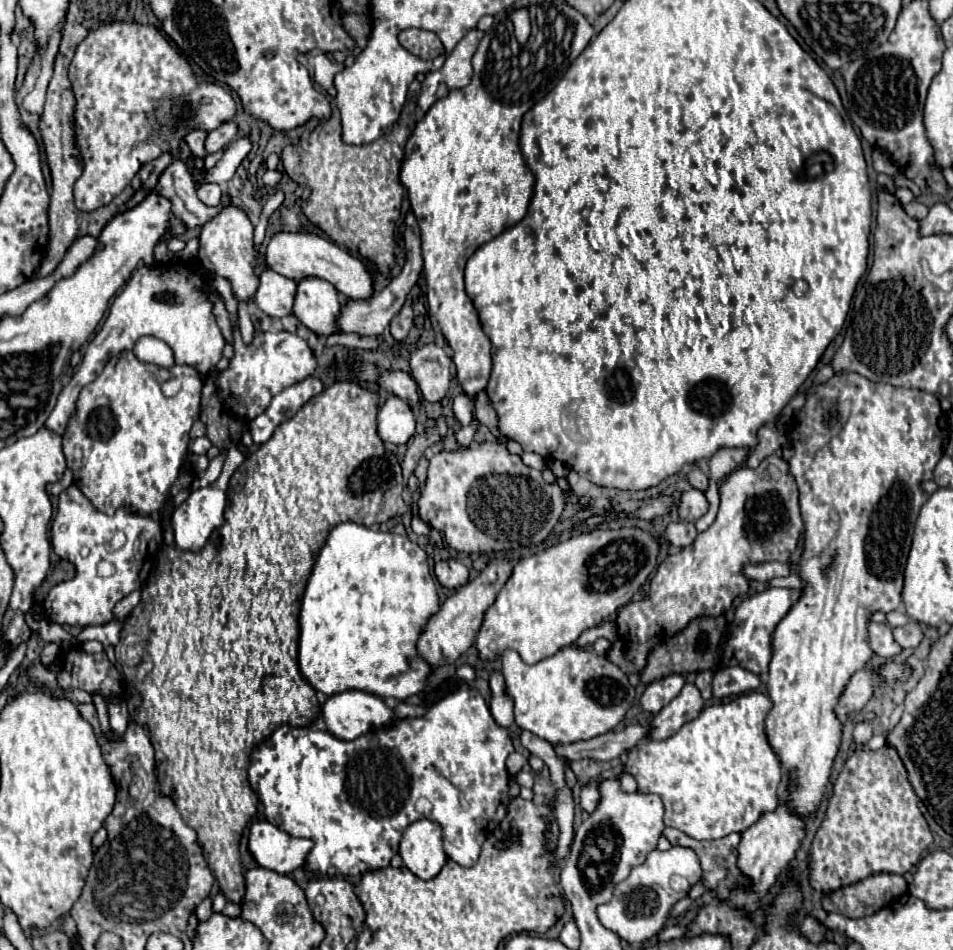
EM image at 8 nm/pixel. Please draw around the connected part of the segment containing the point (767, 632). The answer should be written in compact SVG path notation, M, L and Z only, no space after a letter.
M769 588L761 594L753 594L741 602L741 606L735 612L735 620L731 624L731 636L727 640L727 646L733 648L733 656L737 664L749 672L755 672L759 676L767 676L767 666L771 662L771 640L777 624L781 618L791 610L791 606L801 598L801 590L793 588Z

